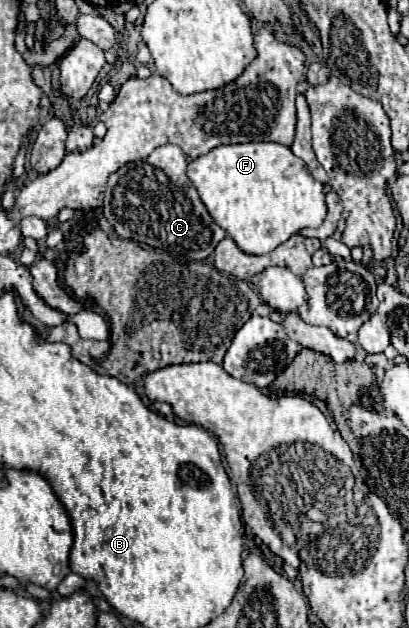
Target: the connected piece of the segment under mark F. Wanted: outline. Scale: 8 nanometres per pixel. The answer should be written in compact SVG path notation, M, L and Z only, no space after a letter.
M243 143L243 145L221 145L203 157L197 157L187 167L187 177L199 191L213 221L223 227L231 239L249 255L263 255L285 243L291 235L305 227L319 227L327 215L323 185L315 181L293 151L281 143Z

